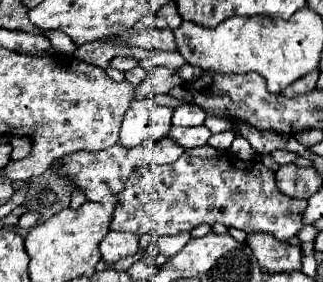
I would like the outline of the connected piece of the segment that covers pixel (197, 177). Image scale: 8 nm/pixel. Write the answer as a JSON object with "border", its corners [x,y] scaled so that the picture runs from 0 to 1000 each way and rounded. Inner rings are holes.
{"border":[[[567,543],[542,578],[529,585],[455,585],[430,592],[406,613],[393,656],[362,699],[362,734],[344,770],[344,819],[393,819],[418,826],[424,840],[443,840],[455,826],[480,833],[548,833],[560,819],[591,819],[622,791],[690,791],[703,805],[746,812],[759,826],[833,826],[864,855],[889,855],[907,833],[926,826],[938,805],[932,762],[944,748],[950,720],[932,706],[901,706],[864,684],[851,656],[851,613],[827,599],[802,564],[752,571],[721,550],[690,557],[585,557]]]}

